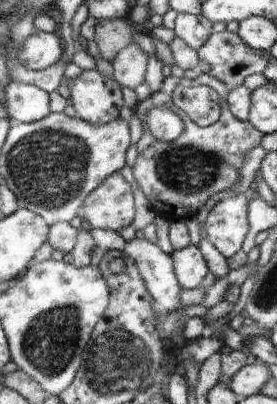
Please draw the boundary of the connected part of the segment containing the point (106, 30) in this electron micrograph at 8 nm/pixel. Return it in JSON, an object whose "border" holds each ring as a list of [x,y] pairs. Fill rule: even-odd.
{"border":[[[124,18],[100,19],[95,24],[95,37],[100,57],[112,62],[132,41],[132,25]]]}

